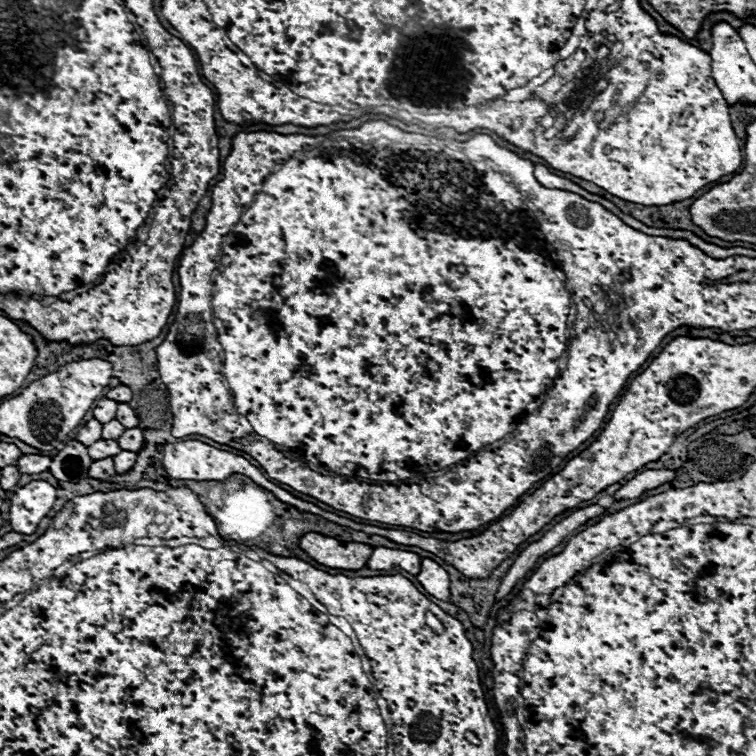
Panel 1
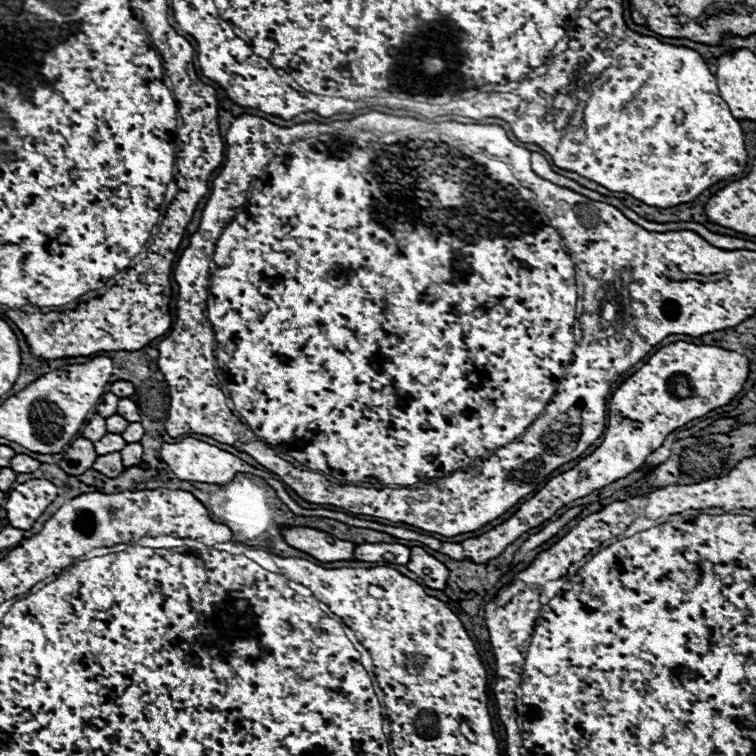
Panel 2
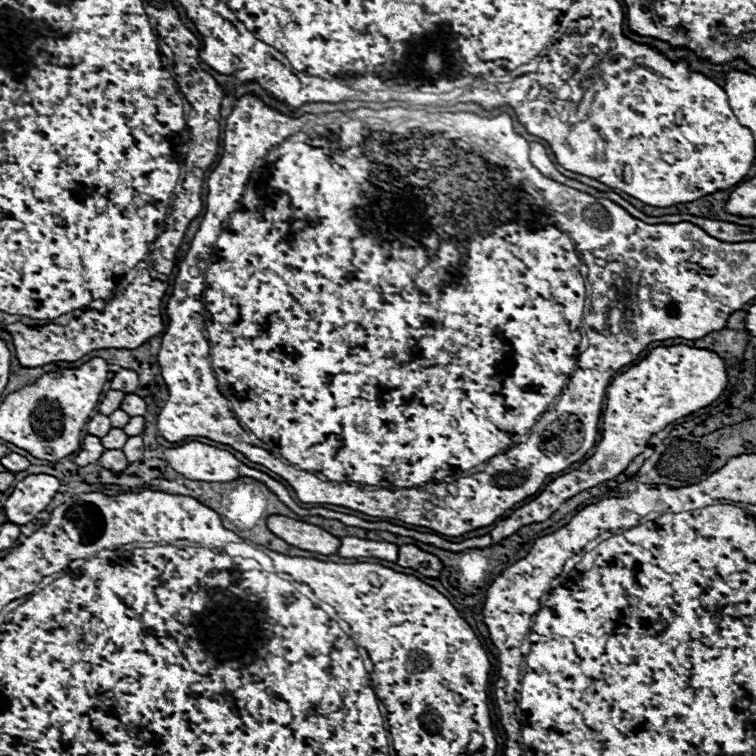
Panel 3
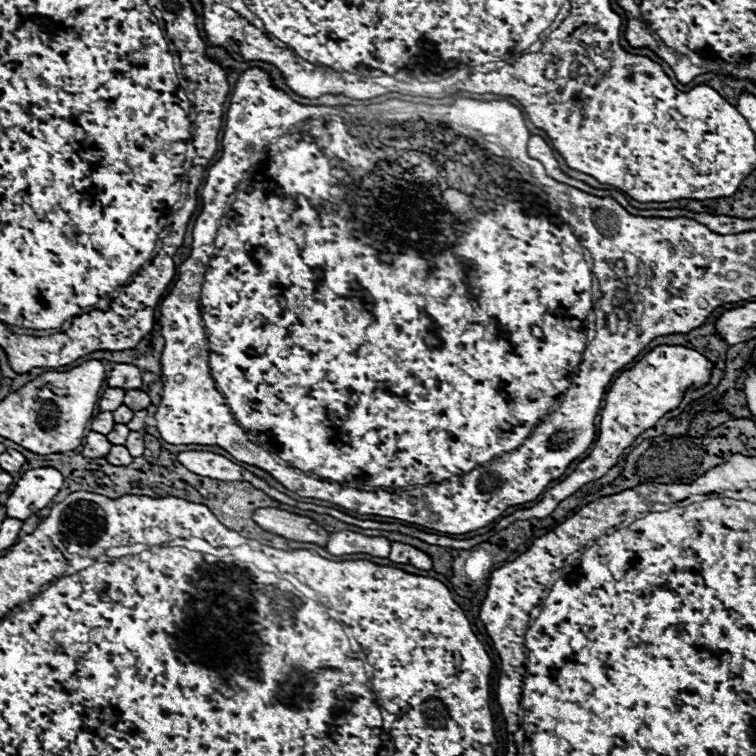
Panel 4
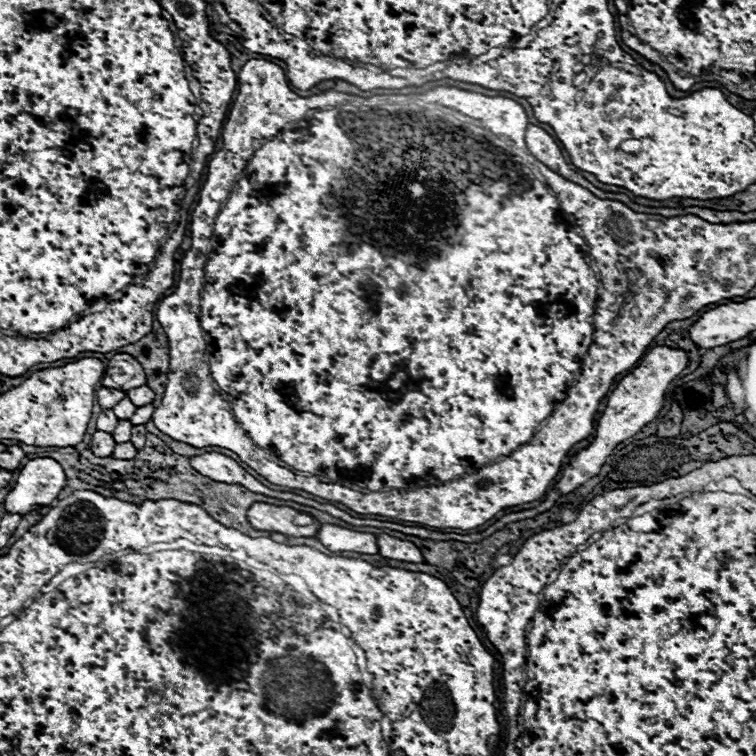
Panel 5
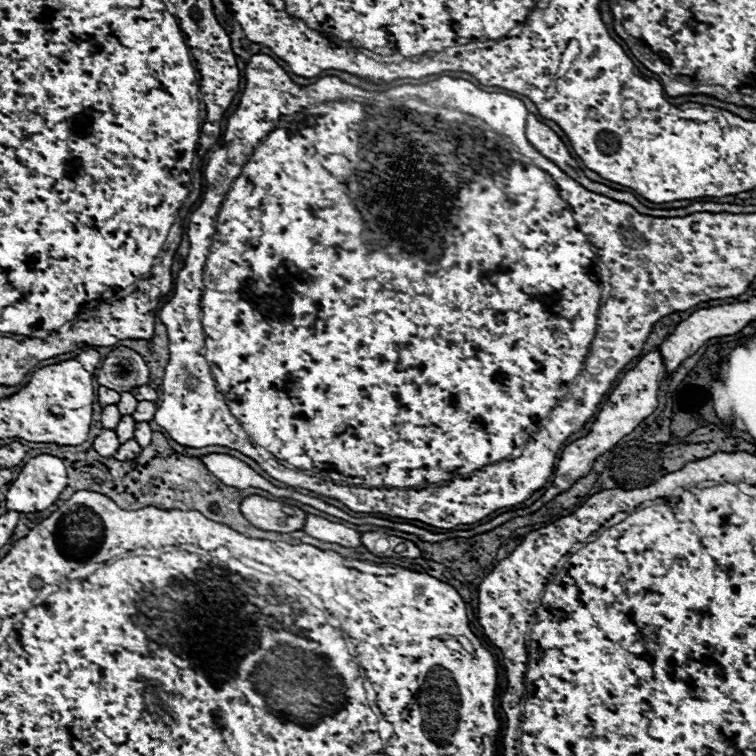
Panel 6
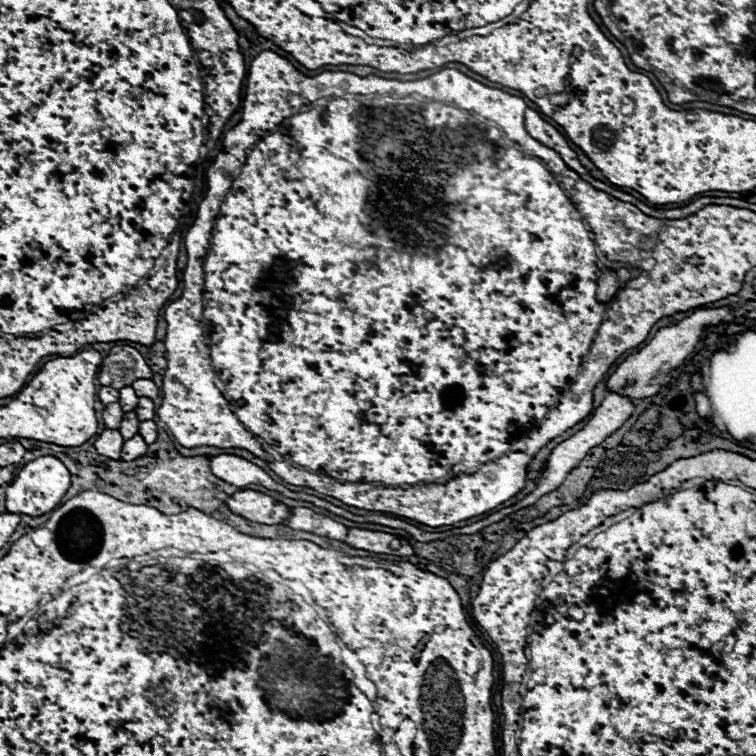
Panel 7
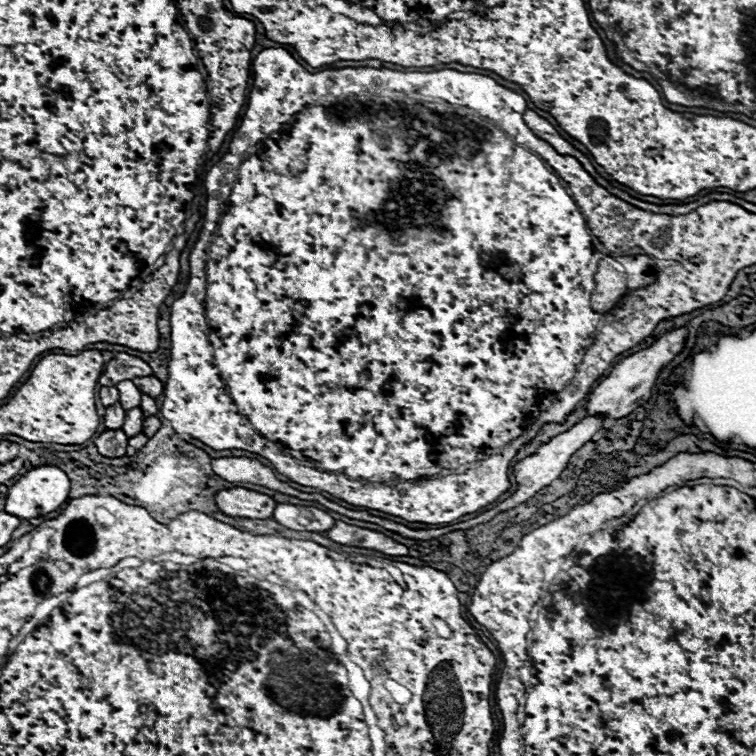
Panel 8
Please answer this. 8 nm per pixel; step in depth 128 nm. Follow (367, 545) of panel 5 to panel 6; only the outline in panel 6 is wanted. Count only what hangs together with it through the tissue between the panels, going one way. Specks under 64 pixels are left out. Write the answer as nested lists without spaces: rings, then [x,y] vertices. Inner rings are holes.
[[[308,514],[306,522],[302,526],[302,530],[306,534],[310,534],[312,538],[318,538],[322,542],[332,542],[332,544],[340,544],[346,548],[358,548],[360,544],[360,534],[352,528],[346,528],[344,524],[338,522],[330,522],[326,518]]]

